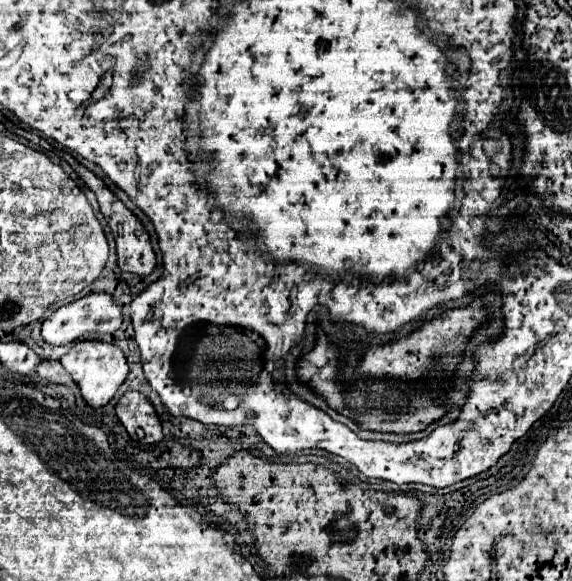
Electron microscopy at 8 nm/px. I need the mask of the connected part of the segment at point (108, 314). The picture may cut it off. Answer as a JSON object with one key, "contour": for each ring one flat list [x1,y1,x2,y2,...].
{"contour":[[95,292,95,294,89,294,85,298,63,304,59,310,55,310,43,322,41,334,43,334,47,344,61,346,61,344,69,344,69,342,79,340,87,332,109,332,109,334,113,334,115,330,121,328,121,322,123,322,123,314,121,314,121,308,117,306,117,302,113,300,113,296,107,292]]}

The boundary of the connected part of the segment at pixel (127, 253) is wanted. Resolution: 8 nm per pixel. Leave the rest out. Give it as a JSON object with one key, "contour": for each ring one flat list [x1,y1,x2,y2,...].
{"contour":[[119,238,117,264,123,272,147,276,155,270,155,252,151,242,139,242,139,238]]}

